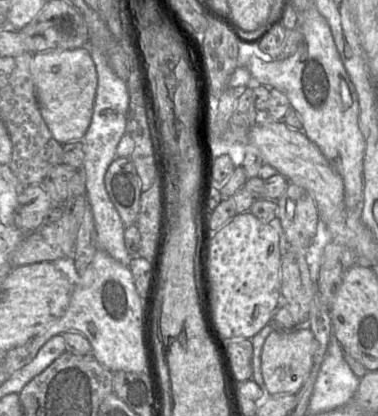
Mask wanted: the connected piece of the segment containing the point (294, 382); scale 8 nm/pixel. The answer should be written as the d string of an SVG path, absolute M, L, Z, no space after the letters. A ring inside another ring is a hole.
M297 326L293 330L275 329L267 337L261 352L261 372L269 395L296 395L308 377L317 342L308 326Z

